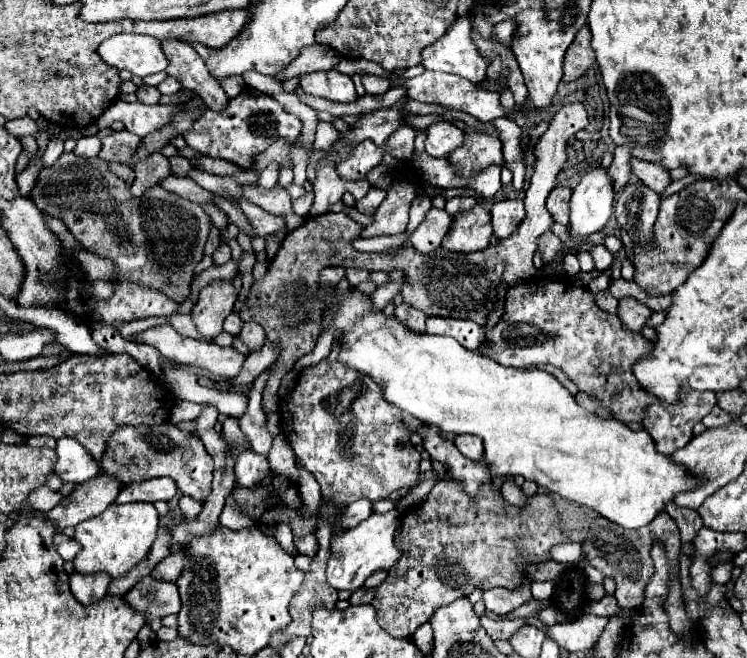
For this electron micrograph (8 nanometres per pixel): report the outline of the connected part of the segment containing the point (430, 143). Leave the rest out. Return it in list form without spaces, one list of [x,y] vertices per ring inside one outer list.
[[[437,121],[427,127],[425,151],[431,157],[447,157],[463,143],[463,131],[449,121]]]

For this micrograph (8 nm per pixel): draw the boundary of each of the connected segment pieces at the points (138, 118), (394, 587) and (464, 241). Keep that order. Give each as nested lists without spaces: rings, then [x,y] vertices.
[[[117,99],[97,121],[99,130],[110,127],[115,121],[121,121],[127,131],[145,137],[147,133],[159,129],[161,125],[169,123],[173,119],[173,113],[177,107],[171,105],[143,105],[139,101],[125,103]]]
[[[443,479],[435,483],[435,487],[429,493],[429,499],[405,511],[401,519],[397,543],[401,543],[403,557],[397,561],[397,565],[389,569],[387,579],[377,587],[375,597],[371,601],[371,605],[377,609],[379,625],[393,637],[411,637],[417,631],[417,627],[427,623],[439,607],[453,603],[457,597],[467,597],[475,587],[517,587],[525,579],[525,565],[547,561],[549,549],[557,543],[567,541],[557,527],[555,507],[551,523],[551,505],[551,497],[545,493],[533,495],[529,499],[529,505],[525,509],[519,509],[507,505],[507,501],[491,485],[483,485],[479,489],[477,499],[471,499],[463,493],[461,483],[453,479]]]
[[[475,205],[471,211],[455,215],[451,231],[445,235],[441,247],[445,247],[445,251],[473,253],[490,245],[492,234],[490,213],[481,205]]]

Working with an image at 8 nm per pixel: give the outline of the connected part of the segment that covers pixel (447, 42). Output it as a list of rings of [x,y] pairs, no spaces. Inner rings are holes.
[[[471,15],[455,19],[437,43],[423,49],[423,67],[429,71],[445,71],[459,75],[475,85],[483,81],[485,69],[491,61],[477,51],[471,33]]]

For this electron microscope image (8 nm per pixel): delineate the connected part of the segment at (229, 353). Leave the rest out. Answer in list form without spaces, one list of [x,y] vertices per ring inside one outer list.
[[[171,325],[151,327],[151,329],[135,335],[133,341],[155,347],[161,353],[161,357],[165,357],[169,361],[175,361],[175,363],[181,363],[181,365],[191,365],[191,367],[197,367],[197,369],[205,369],[205,371],[209,371],[213,375],[223,375],[227,379],[237,377],[237,373],[241,371],[241,367],[243,367],[243,363],[247,359],[243,353],[239,353],[233,347],[219,347],[217,343],[211,343],[211,341],[201,341],[201,339],[185,337],[185,335],[177,333]]]

